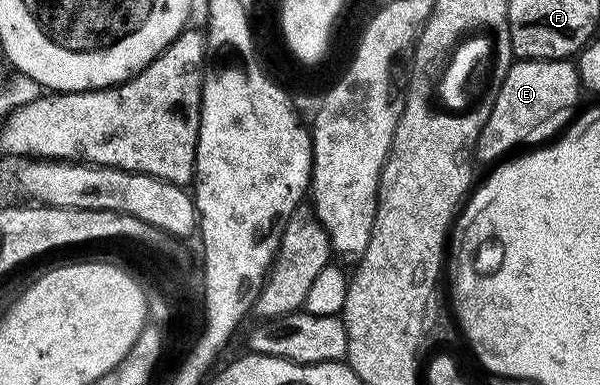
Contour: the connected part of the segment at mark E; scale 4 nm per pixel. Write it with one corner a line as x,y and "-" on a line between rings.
522,58
514,61
513,67
503,78
499,96
495,96
491,116
487,116
485,126
479,132
476,161
496,163
504,159
508,150
527,141
544,122
549,122
556,114
571,109
580,100
581,94
583,95
581,77
572,61
563,58

